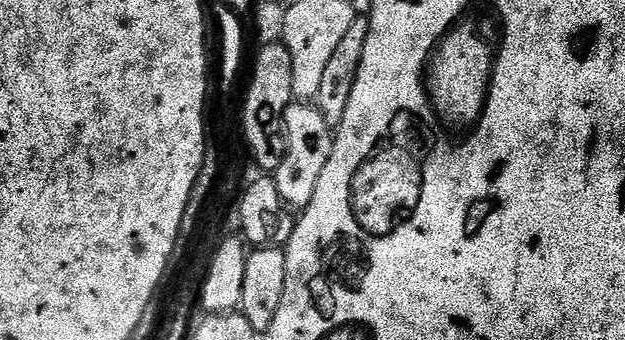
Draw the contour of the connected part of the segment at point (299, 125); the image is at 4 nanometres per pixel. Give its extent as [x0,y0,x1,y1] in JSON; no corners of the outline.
[271,102,335,210]

